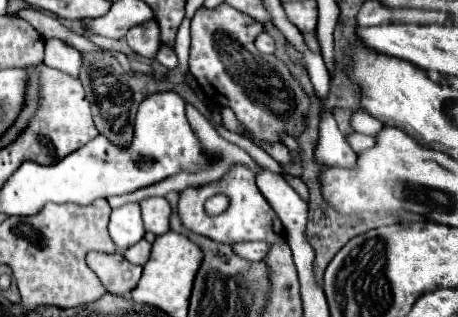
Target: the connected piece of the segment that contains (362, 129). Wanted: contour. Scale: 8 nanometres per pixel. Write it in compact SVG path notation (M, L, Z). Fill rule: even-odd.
M358 108L356 112L352 112L350 116L350 126L352 130L360 132L360 134L370 134L374 136L380 128L382 128L382 122L380 120L374 120L372 114L368 114L364 108Z

